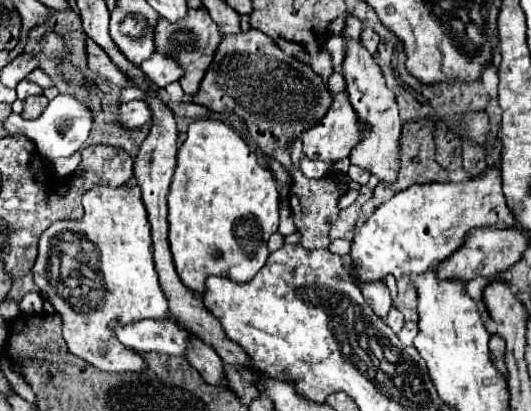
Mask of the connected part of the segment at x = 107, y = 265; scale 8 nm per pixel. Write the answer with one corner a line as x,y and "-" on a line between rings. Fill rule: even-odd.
135,181
123,187
95,185
83,195
83,209
85,215
81,219
59,221
41,235
39,255
31,269
35,275
35,285
37,289
43,289
49,295
55,311
63,317
63,339
73,355
85,359
101,371
143,371
145,361
133,349
121,345
115,339
113,331
107,327
113,319
121,323
131,323
139,319
165,319
169,311
153,263
151,225
147,221
139,185
-
61,257
75,257
77,261
77,267
71,269
67,275
61,273

